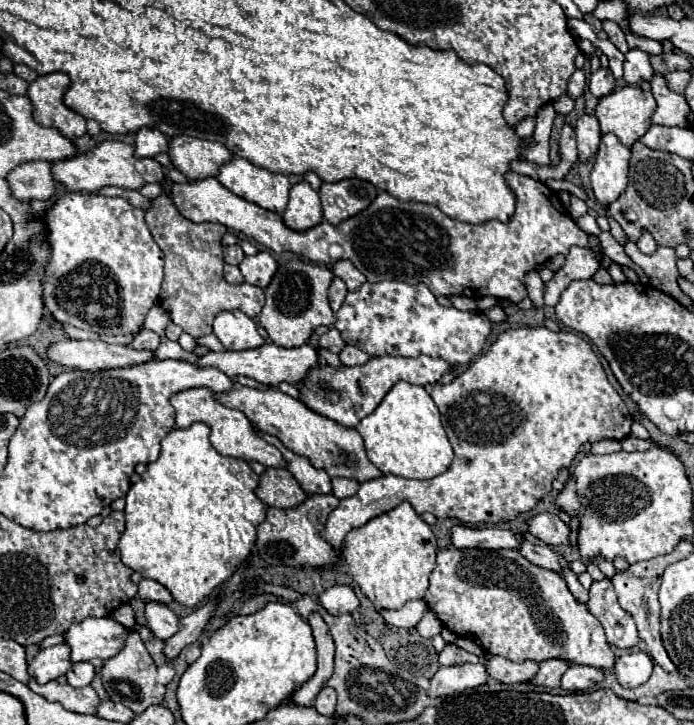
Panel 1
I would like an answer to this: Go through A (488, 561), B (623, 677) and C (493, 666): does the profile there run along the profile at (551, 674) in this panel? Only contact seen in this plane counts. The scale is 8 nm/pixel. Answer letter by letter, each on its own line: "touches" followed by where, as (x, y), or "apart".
A: touches (555, 658)
B: apart
C: touches (534, 674)

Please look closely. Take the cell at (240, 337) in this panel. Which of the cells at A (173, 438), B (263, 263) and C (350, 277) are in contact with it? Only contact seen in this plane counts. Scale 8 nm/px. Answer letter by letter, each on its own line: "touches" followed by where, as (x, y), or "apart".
A: apart
B: apart
C: apart

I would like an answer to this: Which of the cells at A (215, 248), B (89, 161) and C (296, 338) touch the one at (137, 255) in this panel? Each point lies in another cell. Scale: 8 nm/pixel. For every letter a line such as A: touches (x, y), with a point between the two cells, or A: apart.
A: touches (160, 249)
B: touches (80, 191)
C: apart

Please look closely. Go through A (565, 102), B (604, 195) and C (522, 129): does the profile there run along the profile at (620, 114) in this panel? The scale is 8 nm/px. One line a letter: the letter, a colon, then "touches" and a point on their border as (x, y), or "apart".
A: apart
B: touches (617, 138)
C: apart

